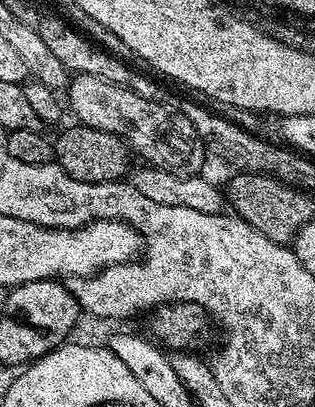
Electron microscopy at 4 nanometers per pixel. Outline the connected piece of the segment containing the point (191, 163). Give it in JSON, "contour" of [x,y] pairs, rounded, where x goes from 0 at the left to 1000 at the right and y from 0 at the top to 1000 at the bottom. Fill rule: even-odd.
{"contour":[[[238,182],[216,201],[216,270],[238,280],[244,297],[279,314],[305,314],[317,324],[356,324],[381,334],[429,381],[451,386],[454,400],[508,413],[521,423],[546,423],[575,437],[610,437],[632,425],[641,408],[648,361],[629,339],[629,319],[587,278],[552,280],[537,258],[511,260],[483,246],[454,246],[406,216],[381,216],[381,206],[343,206],[343,197],[317,197],[317,187]]]}

